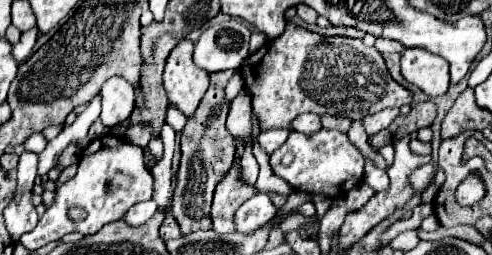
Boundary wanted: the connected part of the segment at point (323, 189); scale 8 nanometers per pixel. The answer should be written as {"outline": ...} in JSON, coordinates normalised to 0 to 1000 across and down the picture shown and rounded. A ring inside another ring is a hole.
{"outline":[[[652,502],[640,525],[612,525],[591,510],[583,557],[555,596],[551,659],[563,690],[583,706],[600,745],[628,761],[661,761],[669,776],[681,776],[734,714],[738,612],[697,518]]]}

